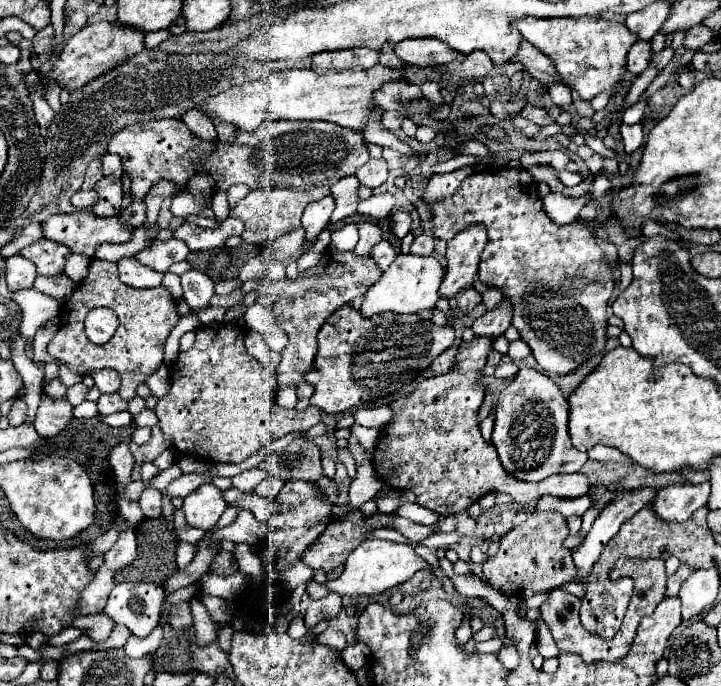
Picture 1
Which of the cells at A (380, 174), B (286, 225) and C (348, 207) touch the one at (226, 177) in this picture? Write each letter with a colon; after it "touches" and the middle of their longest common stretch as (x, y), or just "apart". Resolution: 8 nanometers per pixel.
A: touches (361, 166)
B: touches (290, 188)
C: touches (341, 178)

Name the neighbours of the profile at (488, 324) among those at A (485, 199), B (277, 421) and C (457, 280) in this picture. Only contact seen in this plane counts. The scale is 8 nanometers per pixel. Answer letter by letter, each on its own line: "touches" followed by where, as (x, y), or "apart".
A: touches (511, 308)
B: apart
C: apart

